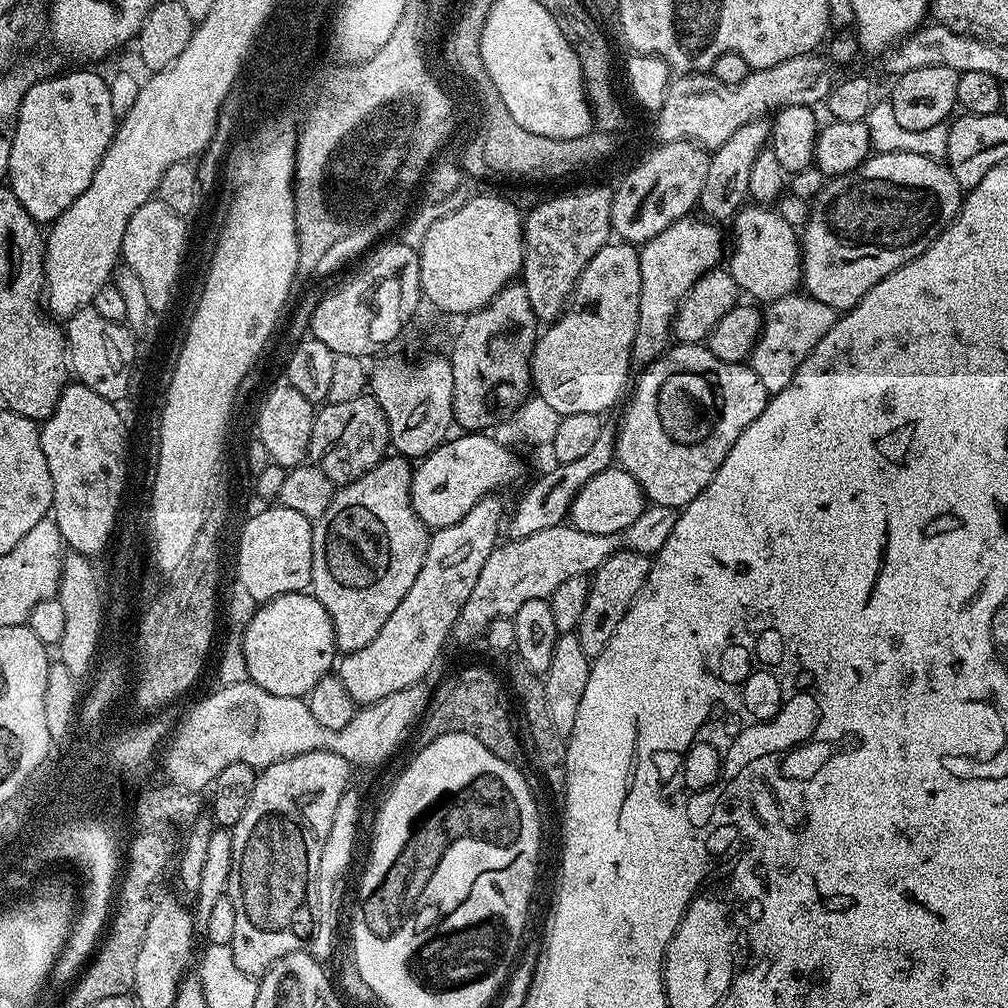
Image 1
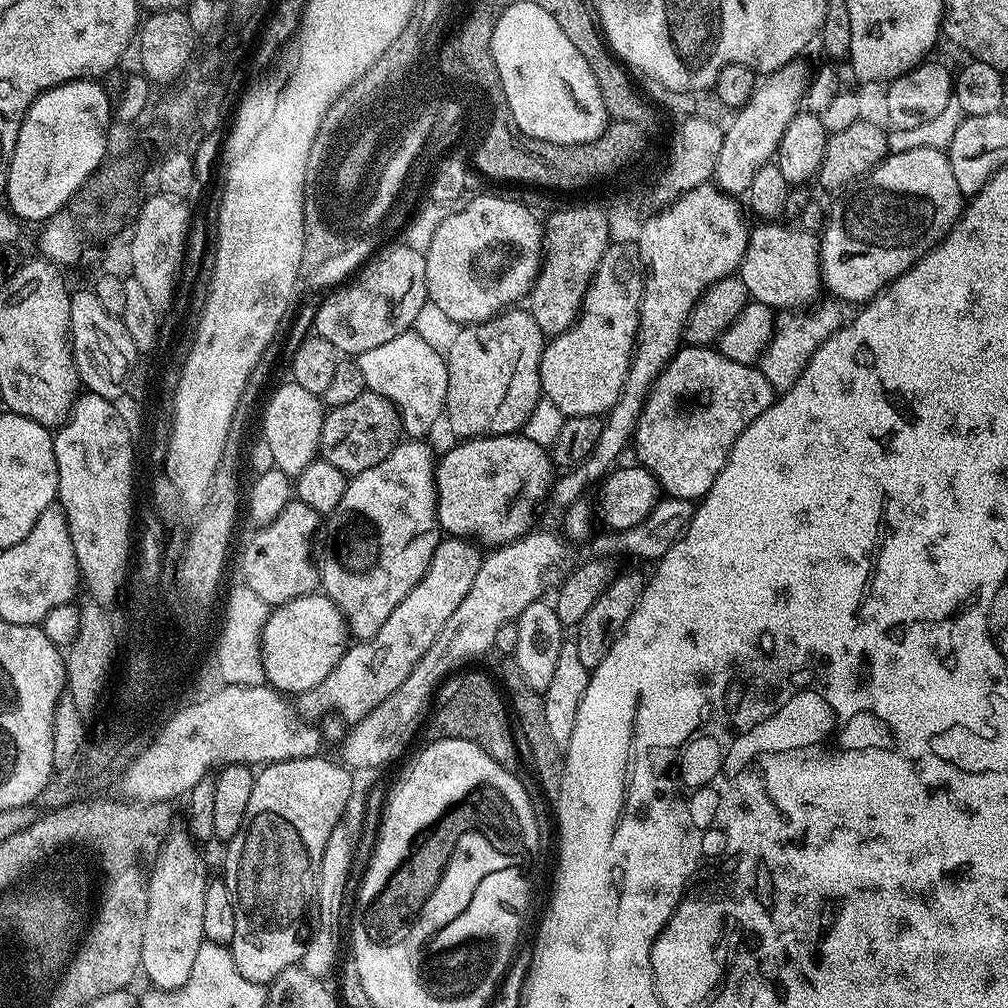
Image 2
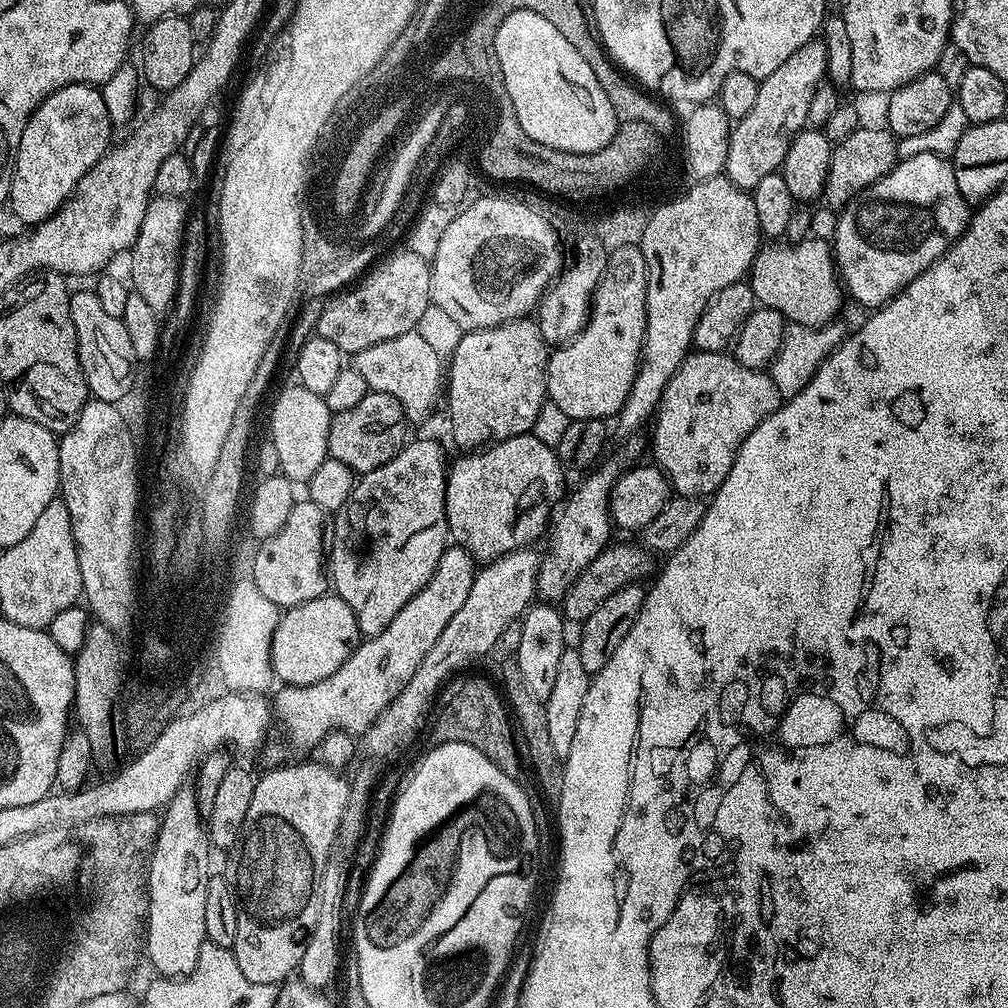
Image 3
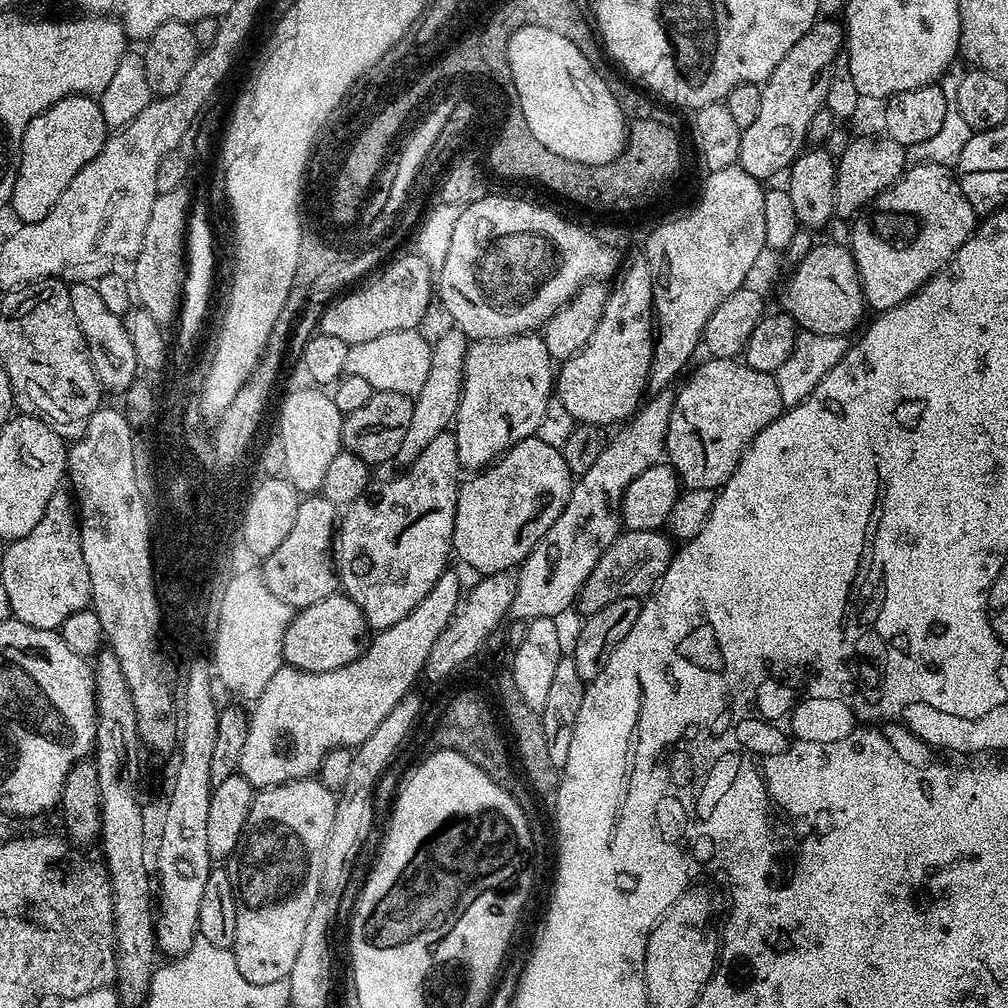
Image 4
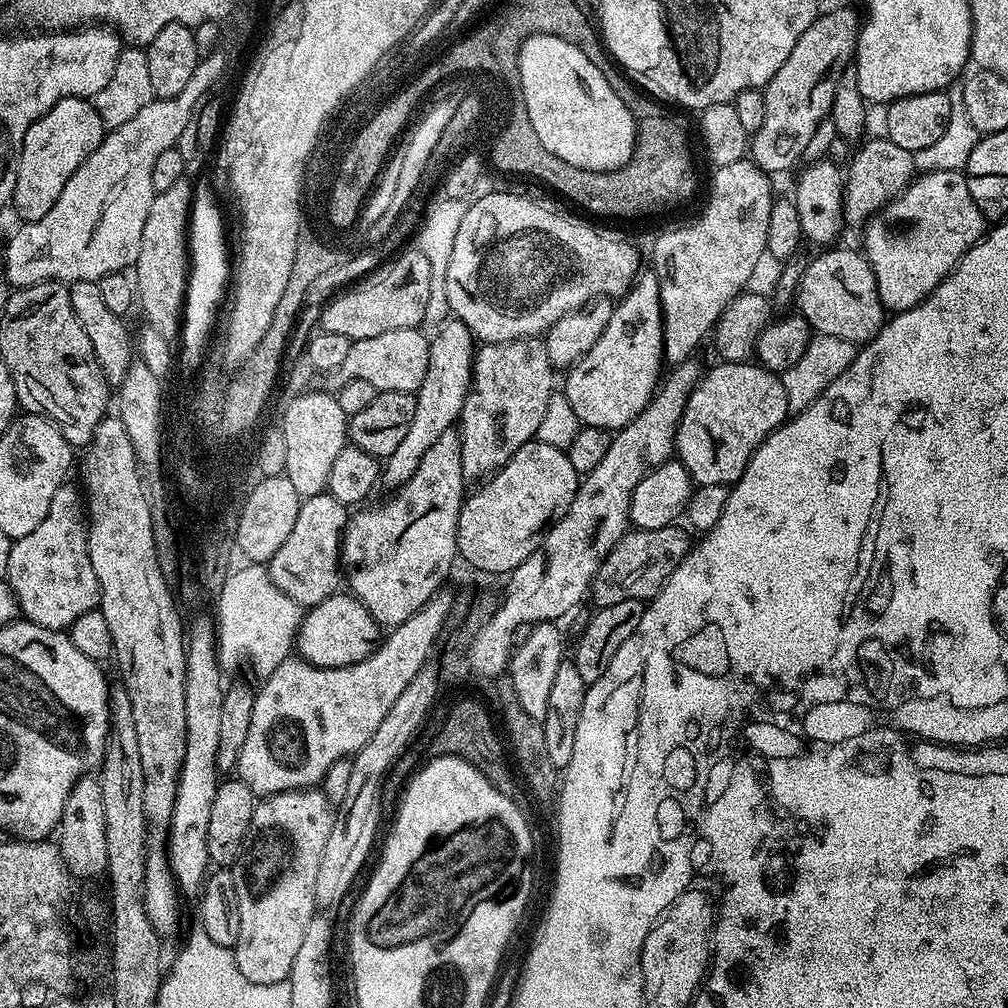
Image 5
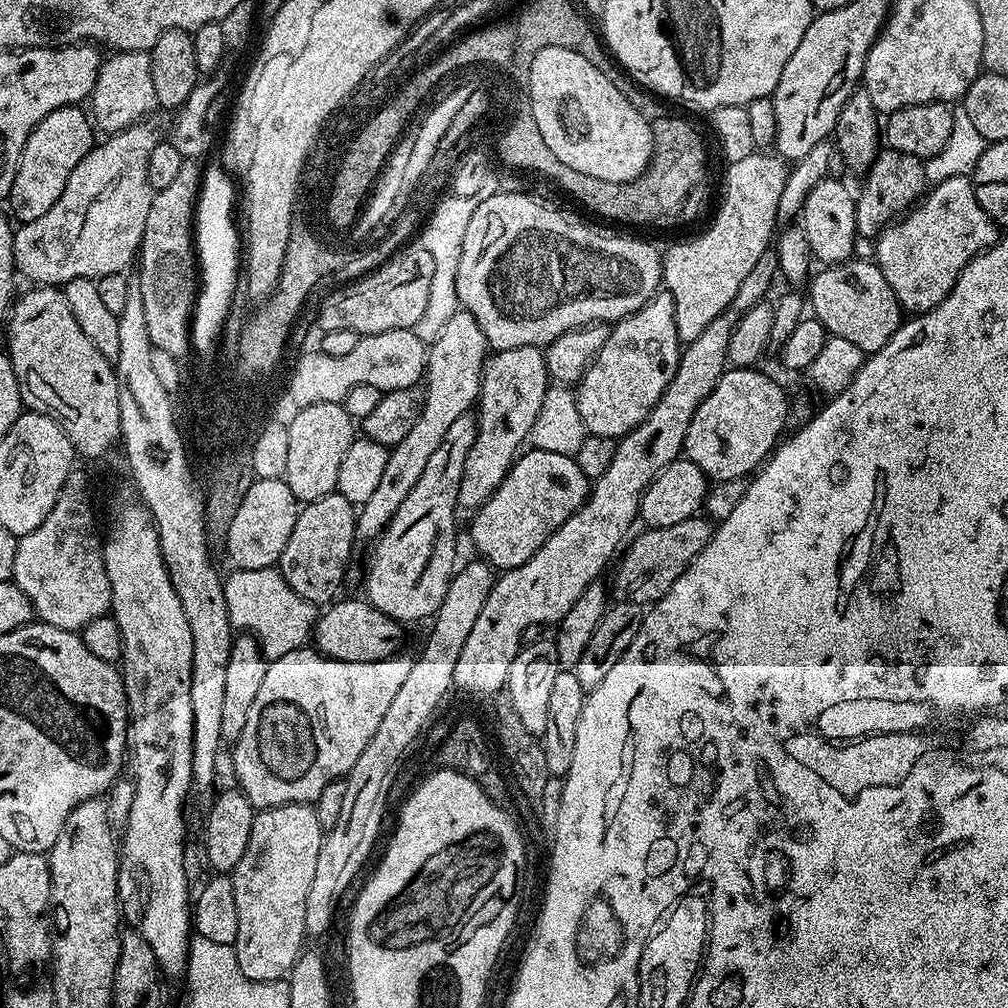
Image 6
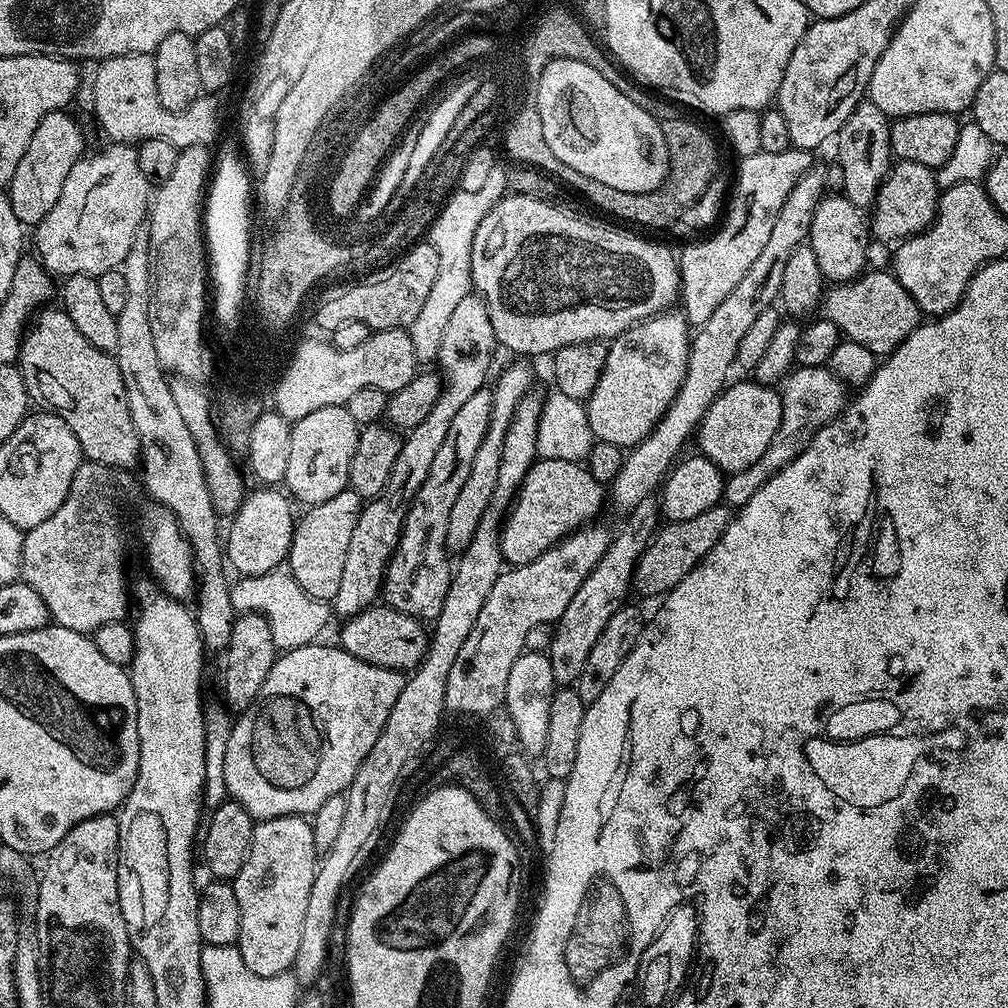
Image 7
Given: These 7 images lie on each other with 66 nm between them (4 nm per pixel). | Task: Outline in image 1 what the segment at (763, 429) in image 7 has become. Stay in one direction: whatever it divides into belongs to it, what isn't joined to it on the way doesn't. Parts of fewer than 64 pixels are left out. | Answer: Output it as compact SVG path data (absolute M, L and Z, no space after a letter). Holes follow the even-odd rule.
M673 343L671 347L647 365L627 397L628 409L616 433L616 460L619 467L635 478L645 497L652 504L667 508L685 508L718 474L718 466L726 462L726 454L738 442L742 430L762 414L768 405L770 393L758 374L747 363L722 362L704 344Z

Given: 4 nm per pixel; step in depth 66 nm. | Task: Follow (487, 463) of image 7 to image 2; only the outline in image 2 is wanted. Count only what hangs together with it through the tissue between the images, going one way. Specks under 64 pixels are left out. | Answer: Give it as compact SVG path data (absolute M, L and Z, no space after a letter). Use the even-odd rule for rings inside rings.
M513 306L489 320L477 324L466 324L446 347L448 381L444 399L446 424L452 427L456 438L478 436L510 436L519 433L538 406L540 391L540 363L544 353L546 337L538 330L538 322L523 307Z

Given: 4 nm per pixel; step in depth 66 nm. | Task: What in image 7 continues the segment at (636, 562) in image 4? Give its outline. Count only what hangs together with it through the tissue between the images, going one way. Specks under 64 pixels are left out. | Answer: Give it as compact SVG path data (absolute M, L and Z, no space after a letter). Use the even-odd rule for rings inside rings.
M721 502L710 510L702 510L702 514L698 514L694 518L665 523L653 536L652 541L648 544L648 549L636 564L632 575L633 589L637 593L640 591L644 596L660 598L674 586L678 586L678 582L682 582L682 578L686 578L686 574L690 574L690 570L694 570L694 566L700 564L705 554L714 550L714 546L720 541L722 534L726 534L733 515L733 509Z

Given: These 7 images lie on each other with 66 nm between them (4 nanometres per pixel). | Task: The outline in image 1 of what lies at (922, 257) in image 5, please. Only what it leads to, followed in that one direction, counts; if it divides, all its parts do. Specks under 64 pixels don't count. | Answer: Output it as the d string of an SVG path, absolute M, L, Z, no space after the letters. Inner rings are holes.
M876 152L852 172L831 177L811 197L812 209L800 236L802 288L808 296L837 309L847 310L882 278L918 258L936 241L960 212L962 189L947 163L913 152Z

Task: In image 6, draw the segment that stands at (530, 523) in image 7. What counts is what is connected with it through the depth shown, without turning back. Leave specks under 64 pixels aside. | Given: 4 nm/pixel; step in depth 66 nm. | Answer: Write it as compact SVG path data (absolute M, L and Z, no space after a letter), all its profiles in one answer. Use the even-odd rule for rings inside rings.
M533 446L528 450L529 452L521 451L517 455L498 490L494 490L492 497L470 520L472 544L480 551L477 552L479 559L491 564L496 570L517 568L525 564L542 546L542 542L546 542L546 538L550 538L550 534L554 534L554 530L558 530L558 526L562 526L562 522L566 522L570 514L577 512L589 497L590 481L582 474L582 470L578 470L576 459Z

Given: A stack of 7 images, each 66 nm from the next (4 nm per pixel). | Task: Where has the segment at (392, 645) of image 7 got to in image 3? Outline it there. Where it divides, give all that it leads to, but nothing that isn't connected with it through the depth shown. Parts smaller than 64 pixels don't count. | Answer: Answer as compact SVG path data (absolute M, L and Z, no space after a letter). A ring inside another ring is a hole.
M325 594L287 609L272 639L272 675L281 685L306 686L330 678L362 643L358 618L342 598Z

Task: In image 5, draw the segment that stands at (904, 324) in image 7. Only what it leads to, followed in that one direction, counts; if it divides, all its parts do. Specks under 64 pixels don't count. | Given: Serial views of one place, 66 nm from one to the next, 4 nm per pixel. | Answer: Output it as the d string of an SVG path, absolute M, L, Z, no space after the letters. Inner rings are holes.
M832 246L820 257L812 258L808 268L801 276L800 289L796 294L795 303L798 305L799 315L806 318L806 322L812 327L813 333L822 335L833 335L837 338L844 338L848 342L863 346L869 340L873 340L879 334L886 323L886 309L883 301L880 300L878 286L874 278L874 270L868 264L867 256L859 251L851 252L848 248Z

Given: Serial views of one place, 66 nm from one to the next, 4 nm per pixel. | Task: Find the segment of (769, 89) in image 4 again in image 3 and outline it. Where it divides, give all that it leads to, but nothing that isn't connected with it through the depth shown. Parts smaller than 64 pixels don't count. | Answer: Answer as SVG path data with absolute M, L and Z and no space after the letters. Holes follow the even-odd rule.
M813 38L806 42L774 74L760 81L758 99L754 110L746 118L735 121L728 137L728 153L723 175L734 186L750 190L766 178L766 174L777 171L786 158L786 150L792 139L808 124L807 110L820 84L825 83L828 70L828 55L823 39Z

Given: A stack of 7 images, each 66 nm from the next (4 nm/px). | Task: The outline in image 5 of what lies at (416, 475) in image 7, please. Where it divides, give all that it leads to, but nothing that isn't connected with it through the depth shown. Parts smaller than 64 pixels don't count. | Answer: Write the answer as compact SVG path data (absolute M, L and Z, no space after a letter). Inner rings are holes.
M449 318L435 329L434 335L428 345L426 378L422 378L422 386L416 392L410 430L403 436L394 454L387 456L382 464L382 484L388 490L401 488L410 482L410 478L414 478L414 470L418 470L418 462L422 462L426 450L430 450L430 446L438 442L438 437L446 434L446 430L453 428L459 421L462 406L472 389L472 362L476 359L478 344L471 330L462 321Z

